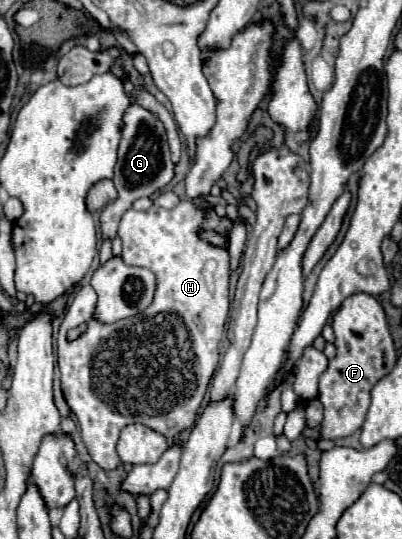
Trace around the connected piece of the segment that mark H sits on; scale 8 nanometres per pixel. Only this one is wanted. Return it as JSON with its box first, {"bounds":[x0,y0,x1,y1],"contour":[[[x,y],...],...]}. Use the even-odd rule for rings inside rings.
{"bounds":[57,201,231,469],"contour":[[[181,201],[175,209],[163,209],[151,205],[147,211],[127,209],[121,217],[119,237],[123,243],[123,261],[129,265],[147,267],[155,273],[157,289],[153,303],[139,315],[121,319],[117,323],[93,321],[97,294],[90,284],[79,289],[71,307],[67,307],[59,337],[57,337],[57,361],[61,371],[61,389],[69,409],[77,415],[81,427],[81,439],[91,459],[101,469],[115,469],[119,457],[115,451],[119,431],[129,423],[143,423],[153,431],[173,439],[179,431],[193,427],[199,407],[203,403],[207,383],[219,361],[219,341],[223,337],[223,325],[229,309],[229,253],[221,247],[203,243],[197,237],[199,229],[217,229],[229,233],[231,221],[217,217],[215,211],[205,215],[197,203]],[[85,323],[87,331],[77,341],[67,341],[65,333]]]}

